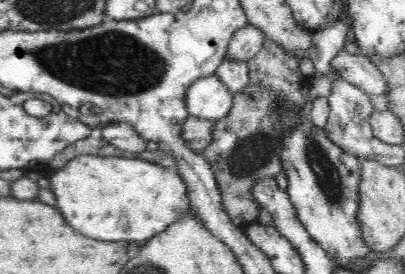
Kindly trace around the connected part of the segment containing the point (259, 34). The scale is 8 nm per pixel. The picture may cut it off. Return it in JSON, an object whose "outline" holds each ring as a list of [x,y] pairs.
{"outline":[[[252,25],[245,26],[233,34],[225,60],[248,62],[259,54],[265,42],[263,31]]]}

